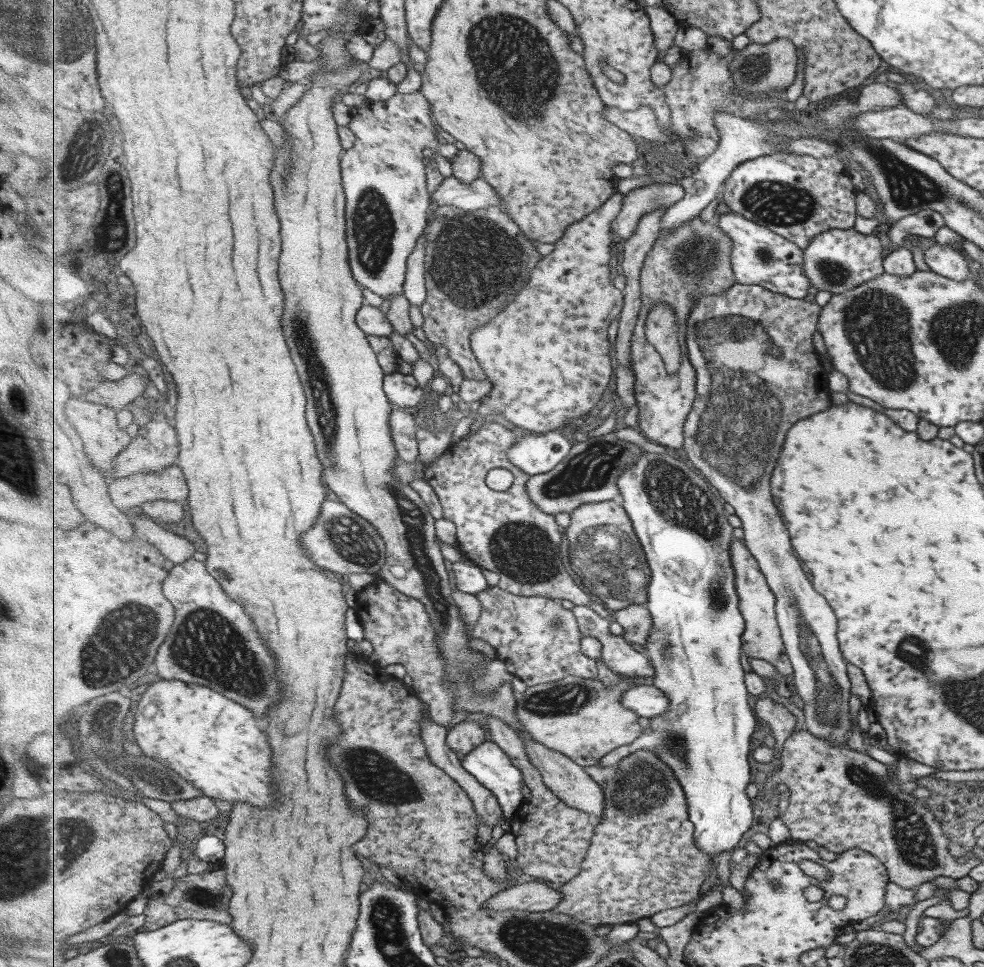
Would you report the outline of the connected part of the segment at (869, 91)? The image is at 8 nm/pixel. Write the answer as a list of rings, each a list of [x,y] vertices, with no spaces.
[[[883,83],[863,85],[856,98],[858,112],[877,112],[902,104],[900,94]]]

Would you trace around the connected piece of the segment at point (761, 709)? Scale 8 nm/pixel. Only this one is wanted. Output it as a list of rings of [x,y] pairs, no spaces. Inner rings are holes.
[[[768,696],[758,697],[756,700],[757,717],[769,725],[777,741],[777,758],[781,758],[783,742],[793,734],[797,726],[797,716],[789,712],[784,702],[775,702]]]

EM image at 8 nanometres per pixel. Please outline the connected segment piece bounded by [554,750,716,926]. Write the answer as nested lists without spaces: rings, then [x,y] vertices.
[[[638,750],[635,754],[624,758],[619,766],[617,772],[609,781],[603,783],[604,792],[606,793],[606,811],[604,812],[604,818],[599,822],[596,828],[596,834],[592,838],[592,843],[585,862],[582,864],[582,871],[574,880],[566,882],[565,885],[556,886],[559,893],[563,895],[563,902],[554,909],[559,913],[566,913],[569,916],[575,917],[579,921],[583,921],[585,924],[600,926],[600,925],[615,925],[623,923],[635,924],[637,920],[642,918],[650,918],[657,912],[663,910],[669,910],[672,908],[679,908],[701,897],[703,884],[709,880],[711,872],[713,872],[713,866],[716,863],[702,848],[698,846],[695,840],[696,826],[690,819],[690,805],[686,797],[686,792],[679,782],[677,776],[675,776],[674,768],[671,768],[661,757],[657,756],[650,750]]]

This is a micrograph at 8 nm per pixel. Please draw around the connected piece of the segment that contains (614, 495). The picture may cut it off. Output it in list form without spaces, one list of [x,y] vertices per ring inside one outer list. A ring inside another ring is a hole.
[[[613,433],[588,438],[582,444],[576,442],[567,458],[554,470],[531,476],[527,484],[531,500],[543,512],[550,514],[570,514],[582,504],[621,500],[622,492],[617,486],[617,480],[645,453],[637,444],[619,440]]]

